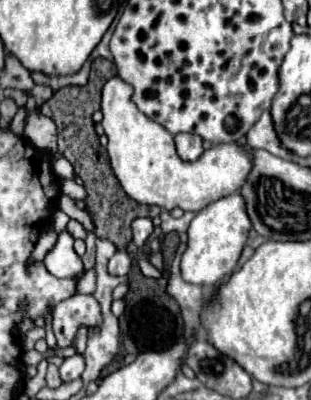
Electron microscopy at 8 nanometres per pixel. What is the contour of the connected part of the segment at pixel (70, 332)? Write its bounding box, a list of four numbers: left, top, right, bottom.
[52,295,102,347]

